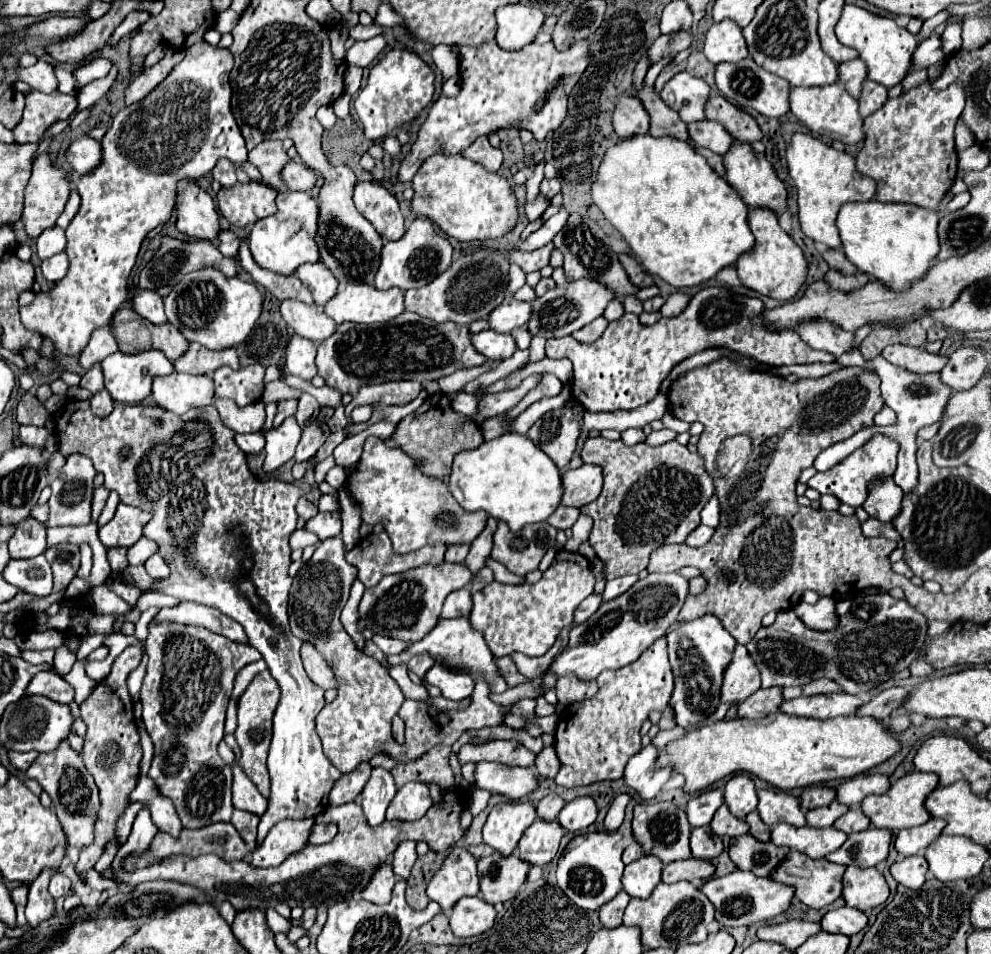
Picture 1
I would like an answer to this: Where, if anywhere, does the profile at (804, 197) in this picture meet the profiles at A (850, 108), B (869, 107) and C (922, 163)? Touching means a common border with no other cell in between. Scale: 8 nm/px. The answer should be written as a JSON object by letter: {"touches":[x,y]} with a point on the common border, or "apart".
{"A":{"touches":[815,135]},"B":"apart","C":{"touches":[866,175]}}

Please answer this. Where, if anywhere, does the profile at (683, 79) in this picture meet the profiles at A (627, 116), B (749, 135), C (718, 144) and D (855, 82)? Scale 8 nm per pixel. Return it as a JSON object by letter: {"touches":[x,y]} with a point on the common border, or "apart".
{"A":"apart","B":{"touches":[704,105]},"C":{"touches":[695,120]},"D":"apart"}

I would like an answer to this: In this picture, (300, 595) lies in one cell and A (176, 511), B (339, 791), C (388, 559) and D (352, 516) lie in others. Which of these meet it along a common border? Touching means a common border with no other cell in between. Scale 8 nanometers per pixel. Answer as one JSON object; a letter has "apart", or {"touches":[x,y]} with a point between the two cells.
{"A":{"touches":[321,743]},"B":{"touches":[356,766]},"C":{"touches":[351,564]},"D":{"touches":[343,543]}}

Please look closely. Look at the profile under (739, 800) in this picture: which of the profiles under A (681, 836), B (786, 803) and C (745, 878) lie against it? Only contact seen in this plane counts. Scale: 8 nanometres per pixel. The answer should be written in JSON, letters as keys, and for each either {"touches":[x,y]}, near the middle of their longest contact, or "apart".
{"A":"apart","B":{"touches":[758,800]},"C":"apart"}

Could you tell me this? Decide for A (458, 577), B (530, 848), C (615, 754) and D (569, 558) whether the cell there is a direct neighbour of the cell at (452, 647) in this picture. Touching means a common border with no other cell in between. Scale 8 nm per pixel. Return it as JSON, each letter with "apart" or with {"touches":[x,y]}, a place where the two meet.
{"A":{"touches":[427,633]},"B":"apart","C":"apart","D":{"touches":[482,637]}}

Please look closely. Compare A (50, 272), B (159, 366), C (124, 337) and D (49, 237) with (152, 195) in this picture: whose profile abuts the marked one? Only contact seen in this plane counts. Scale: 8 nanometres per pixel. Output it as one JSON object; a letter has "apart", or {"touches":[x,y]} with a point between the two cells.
{"A":{"touches":[67,267]},"B":"apart","C":{"touches":[115,312]},"D":{"touches":[66,240]}}

